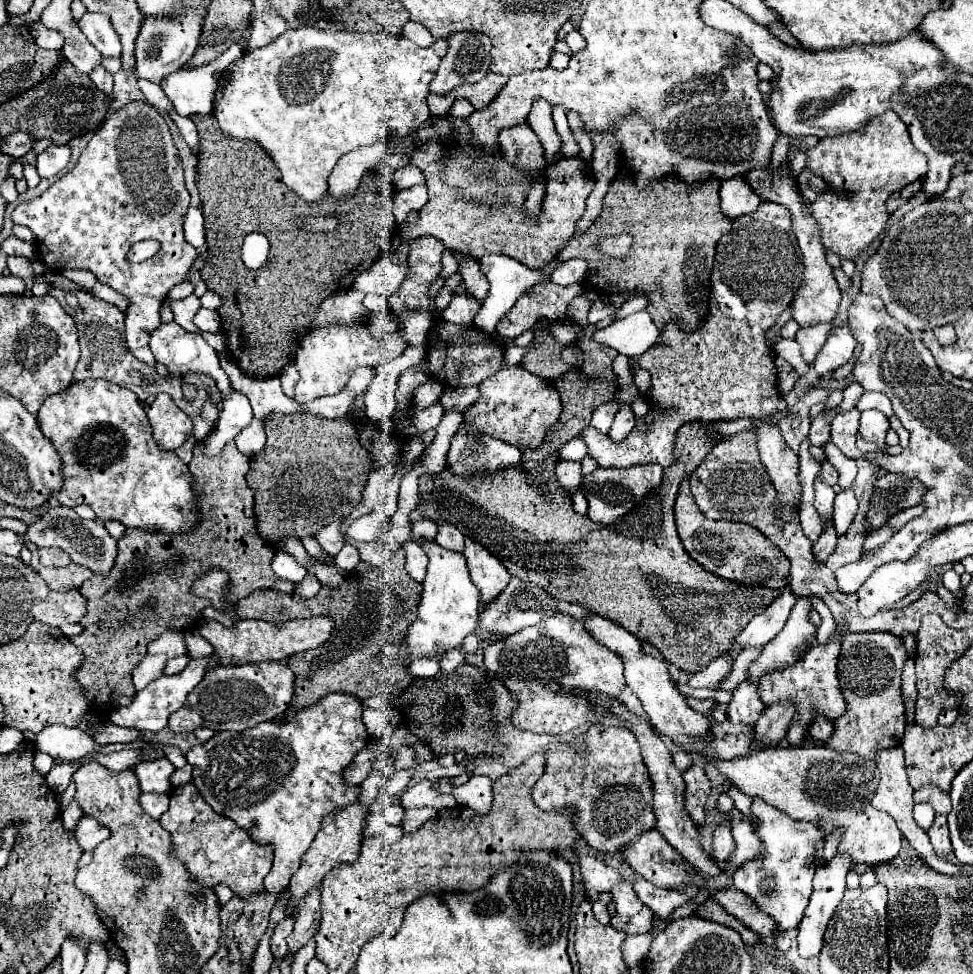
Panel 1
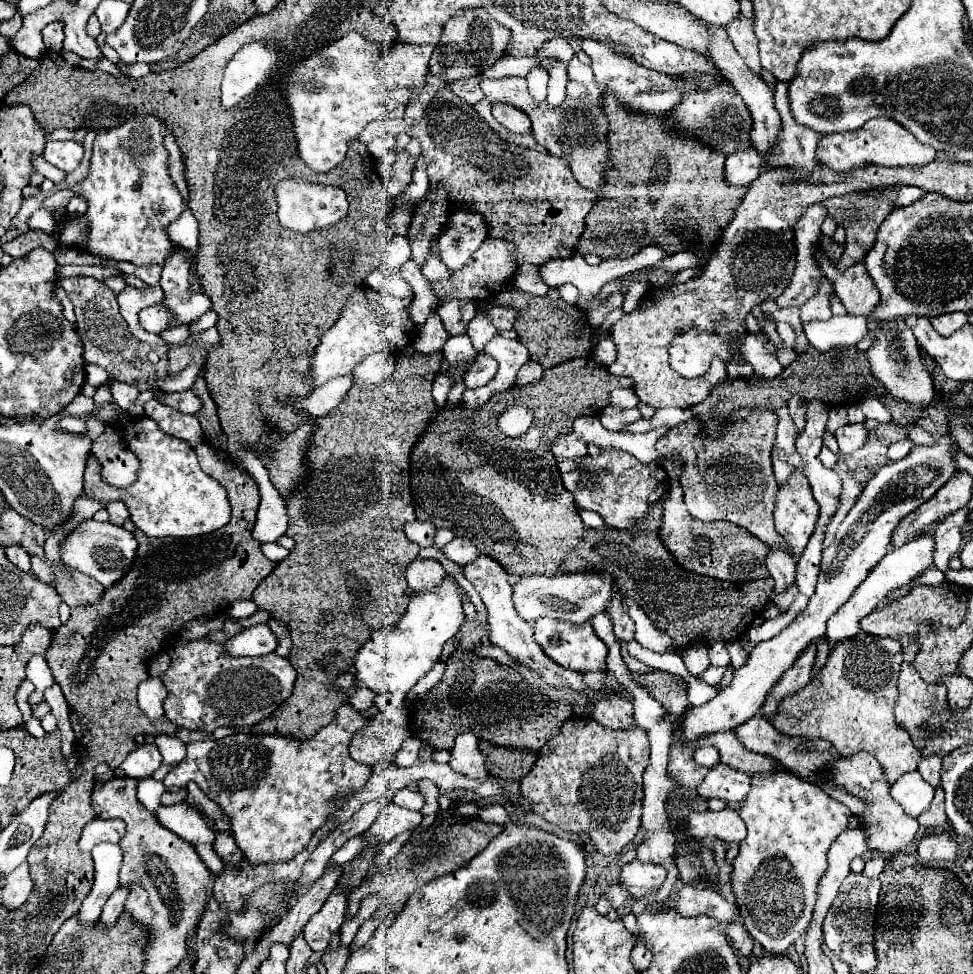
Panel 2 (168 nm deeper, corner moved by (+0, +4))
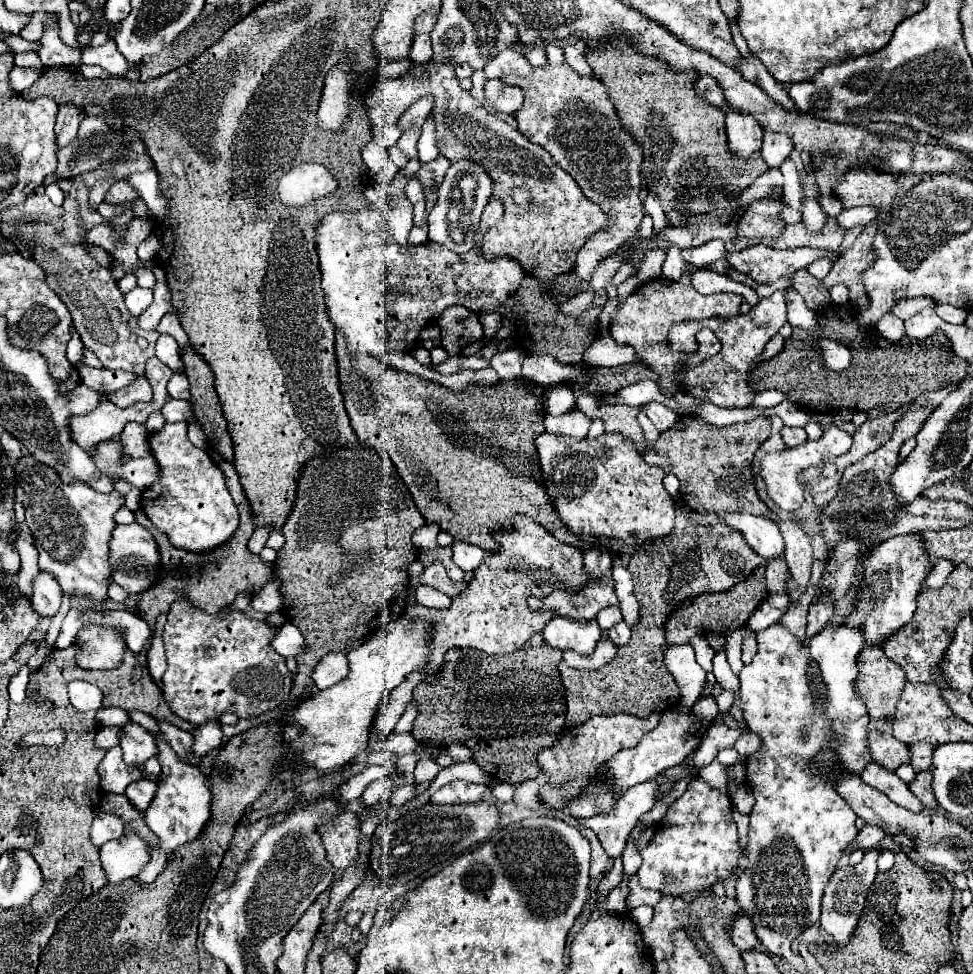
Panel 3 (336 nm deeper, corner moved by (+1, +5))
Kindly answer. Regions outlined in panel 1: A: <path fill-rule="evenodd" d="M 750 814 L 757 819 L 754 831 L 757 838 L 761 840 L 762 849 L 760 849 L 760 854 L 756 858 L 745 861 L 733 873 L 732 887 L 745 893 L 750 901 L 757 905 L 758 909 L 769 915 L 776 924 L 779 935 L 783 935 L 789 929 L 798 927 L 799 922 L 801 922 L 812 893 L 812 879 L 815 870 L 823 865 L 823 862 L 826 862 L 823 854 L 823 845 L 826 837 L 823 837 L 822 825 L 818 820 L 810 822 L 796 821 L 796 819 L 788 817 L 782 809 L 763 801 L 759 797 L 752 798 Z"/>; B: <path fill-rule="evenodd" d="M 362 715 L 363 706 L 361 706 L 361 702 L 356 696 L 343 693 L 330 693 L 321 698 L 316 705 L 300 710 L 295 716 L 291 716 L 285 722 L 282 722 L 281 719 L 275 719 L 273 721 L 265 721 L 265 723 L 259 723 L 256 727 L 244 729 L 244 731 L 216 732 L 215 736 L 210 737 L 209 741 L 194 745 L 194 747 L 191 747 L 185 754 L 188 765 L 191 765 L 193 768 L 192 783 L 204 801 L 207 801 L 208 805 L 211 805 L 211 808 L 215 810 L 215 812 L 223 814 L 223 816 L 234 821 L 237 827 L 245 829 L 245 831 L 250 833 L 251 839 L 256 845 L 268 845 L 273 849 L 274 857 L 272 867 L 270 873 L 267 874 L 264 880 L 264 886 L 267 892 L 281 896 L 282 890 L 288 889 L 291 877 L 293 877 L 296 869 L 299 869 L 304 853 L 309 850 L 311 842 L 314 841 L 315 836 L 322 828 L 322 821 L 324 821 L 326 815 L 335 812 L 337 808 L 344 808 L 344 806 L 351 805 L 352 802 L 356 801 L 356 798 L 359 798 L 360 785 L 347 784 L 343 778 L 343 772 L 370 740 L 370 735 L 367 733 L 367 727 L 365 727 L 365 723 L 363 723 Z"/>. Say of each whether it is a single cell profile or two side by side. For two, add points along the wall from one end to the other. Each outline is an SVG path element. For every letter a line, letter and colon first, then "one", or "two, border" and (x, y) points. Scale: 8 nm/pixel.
A: one
B: one

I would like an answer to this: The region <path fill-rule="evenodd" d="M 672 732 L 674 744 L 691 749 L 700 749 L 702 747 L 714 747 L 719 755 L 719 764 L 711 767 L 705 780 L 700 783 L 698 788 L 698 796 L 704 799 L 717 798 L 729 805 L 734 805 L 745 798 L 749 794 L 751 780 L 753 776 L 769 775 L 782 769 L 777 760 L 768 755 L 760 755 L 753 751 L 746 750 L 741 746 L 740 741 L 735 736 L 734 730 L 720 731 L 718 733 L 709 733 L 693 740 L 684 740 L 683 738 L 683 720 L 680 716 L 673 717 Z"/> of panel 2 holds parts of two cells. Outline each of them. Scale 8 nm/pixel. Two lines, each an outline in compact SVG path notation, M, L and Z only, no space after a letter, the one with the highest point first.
M680 716L673 717L672 732L674 744L691 749L714 747L719 755L719 763L727 765L749 777L769 775L782 769L777 760L768 755L760 755L746 750L735 736L734 730L709 733L693 740L683 738L683 720Z
M719 763L711 767L705 780L700 783L698 796L706 800L717 798L734 805L749 794L751 780L749 775Z

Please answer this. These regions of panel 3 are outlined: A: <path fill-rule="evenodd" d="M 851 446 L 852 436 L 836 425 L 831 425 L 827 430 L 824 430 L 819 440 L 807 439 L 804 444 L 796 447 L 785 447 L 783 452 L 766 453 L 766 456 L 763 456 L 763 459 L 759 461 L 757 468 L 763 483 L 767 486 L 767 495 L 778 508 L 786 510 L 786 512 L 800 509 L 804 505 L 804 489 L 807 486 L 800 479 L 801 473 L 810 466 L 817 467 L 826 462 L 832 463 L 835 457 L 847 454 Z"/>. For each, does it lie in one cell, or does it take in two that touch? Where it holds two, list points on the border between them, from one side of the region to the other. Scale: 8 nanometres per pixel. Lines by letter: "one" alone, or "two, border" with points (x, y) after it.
A: one

